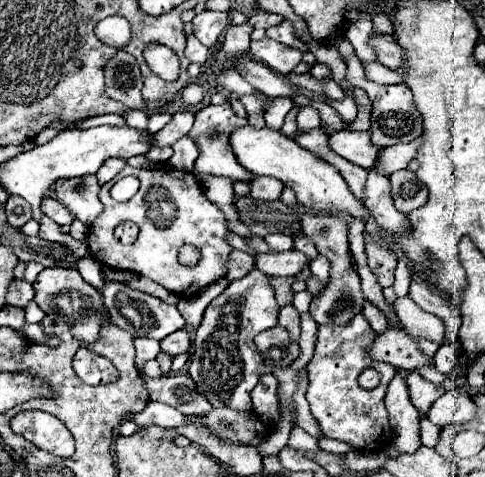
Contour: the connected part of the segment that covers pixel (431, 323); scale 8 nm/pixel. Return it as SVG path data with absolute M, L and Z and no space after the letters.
M407 295L405 297L399 297L395 303L393 303L393 309L401 321L401 327L413 337L413 339L419 339L419 337L425 337L425 339L431 339L435 343L443 343L445 339L445 323L423 311L421 307L417 307Z

